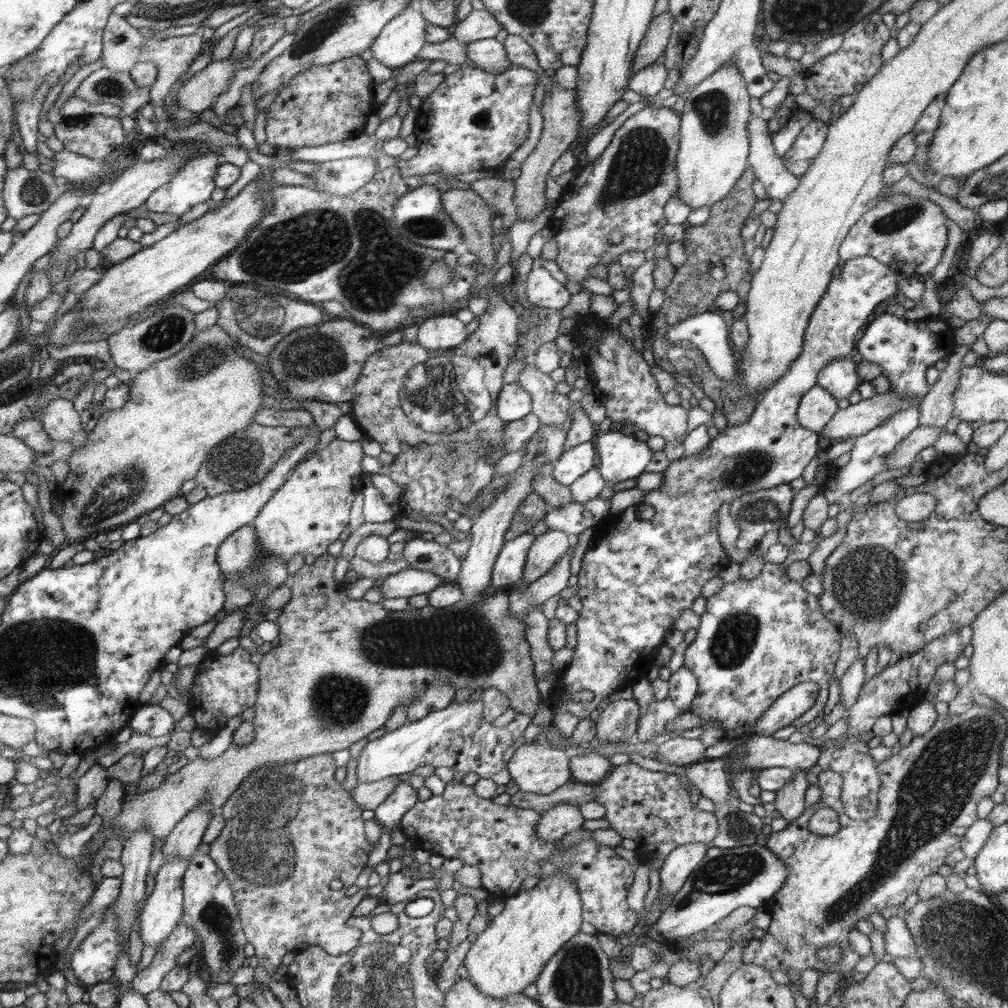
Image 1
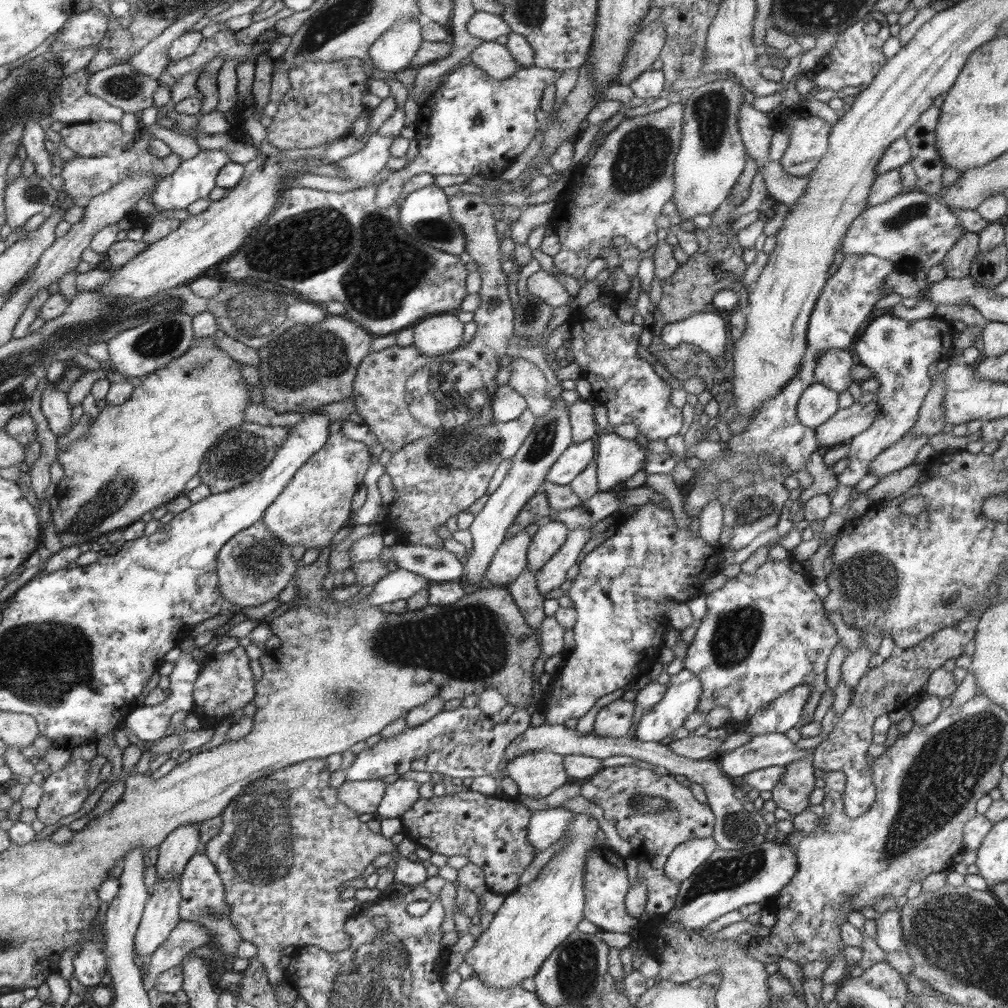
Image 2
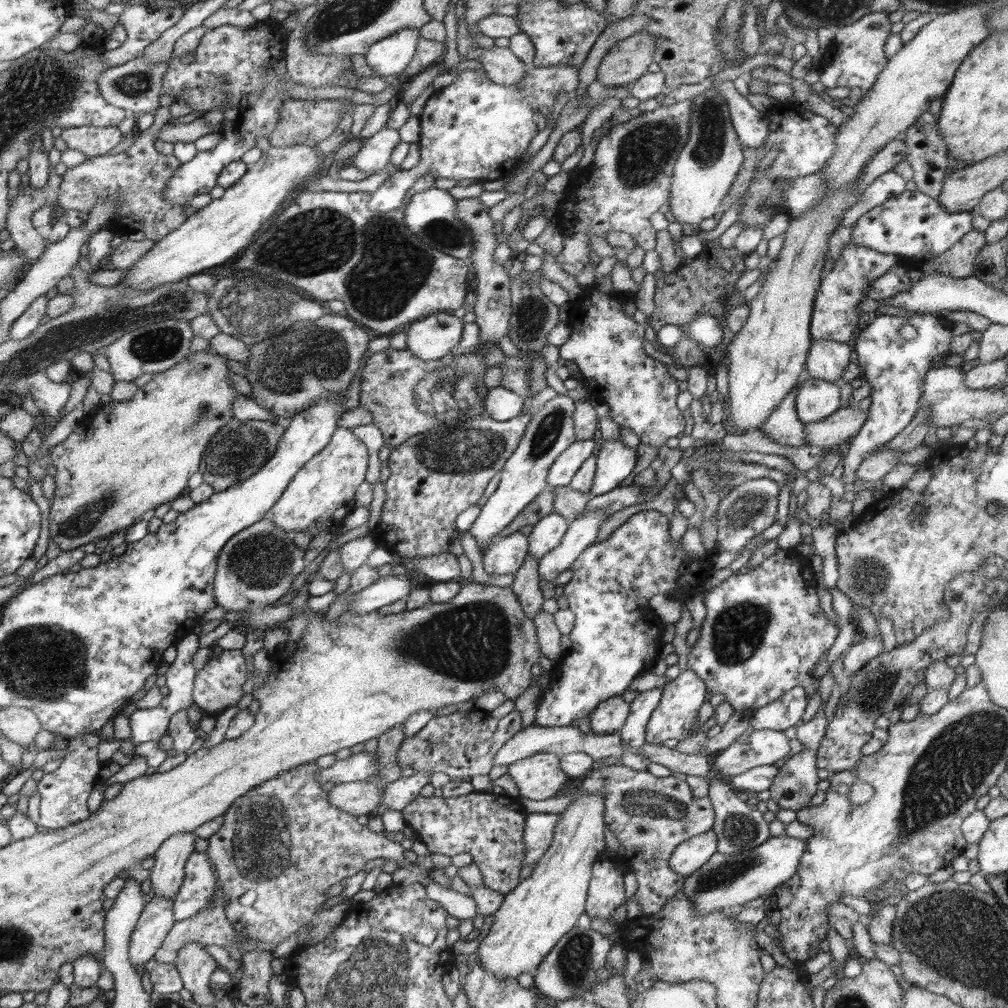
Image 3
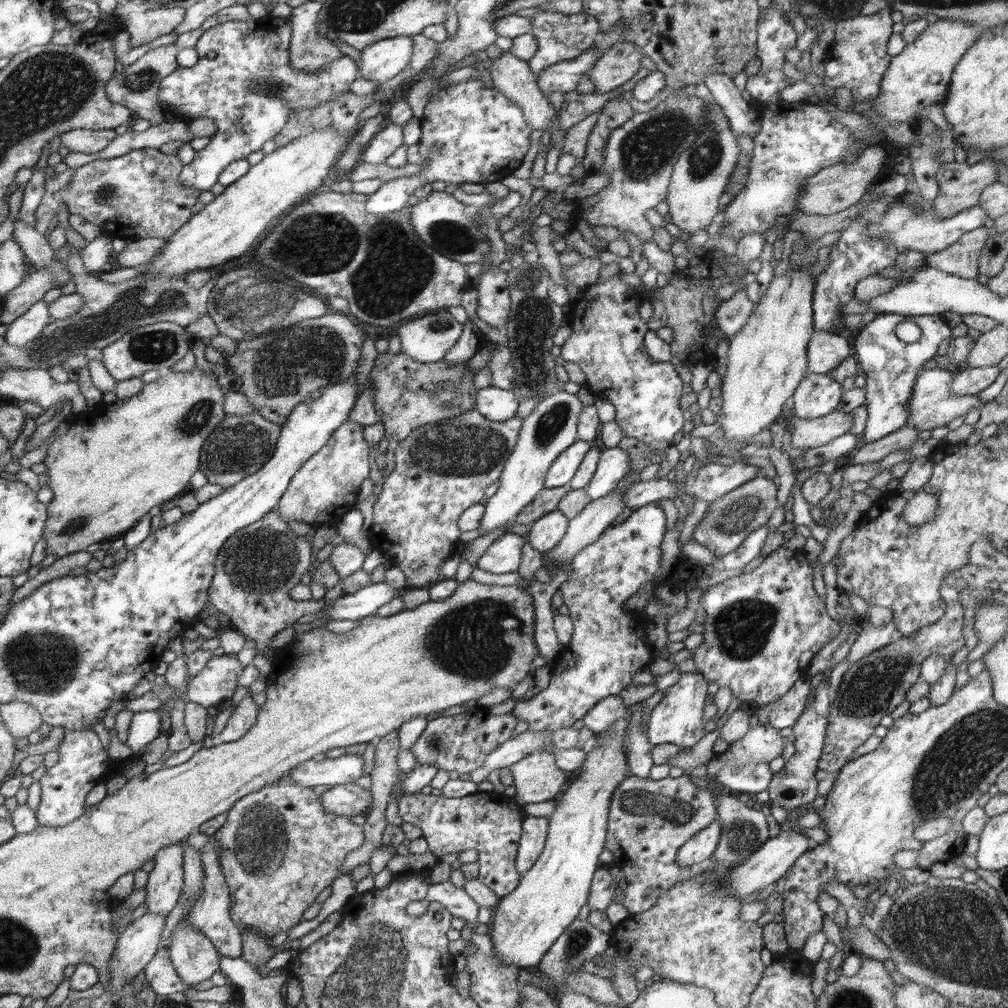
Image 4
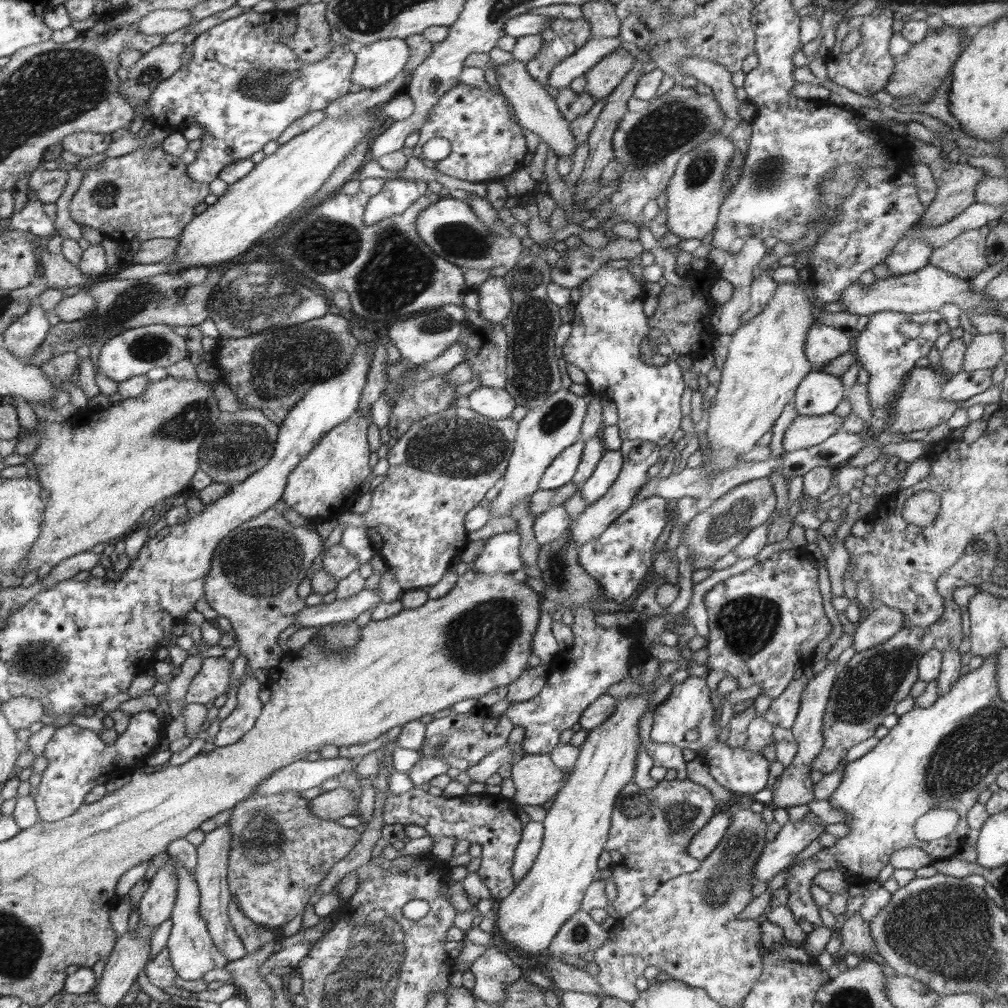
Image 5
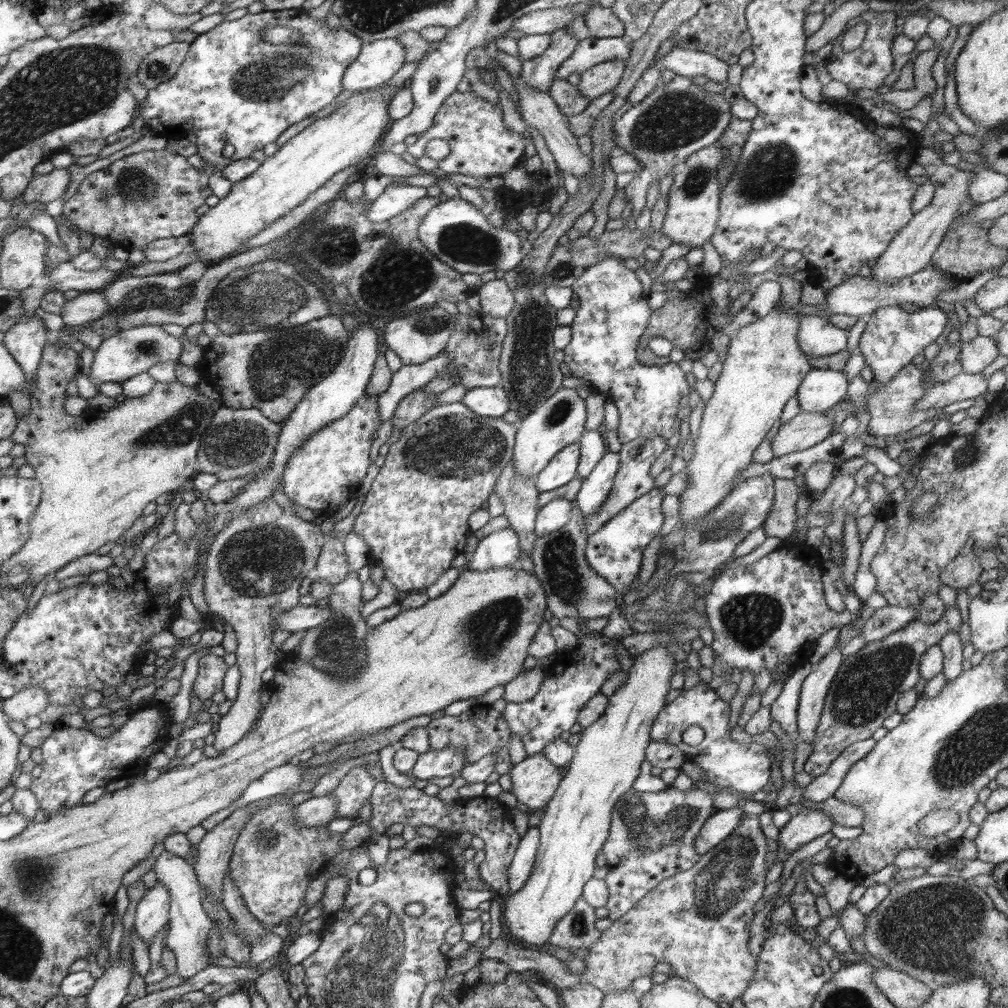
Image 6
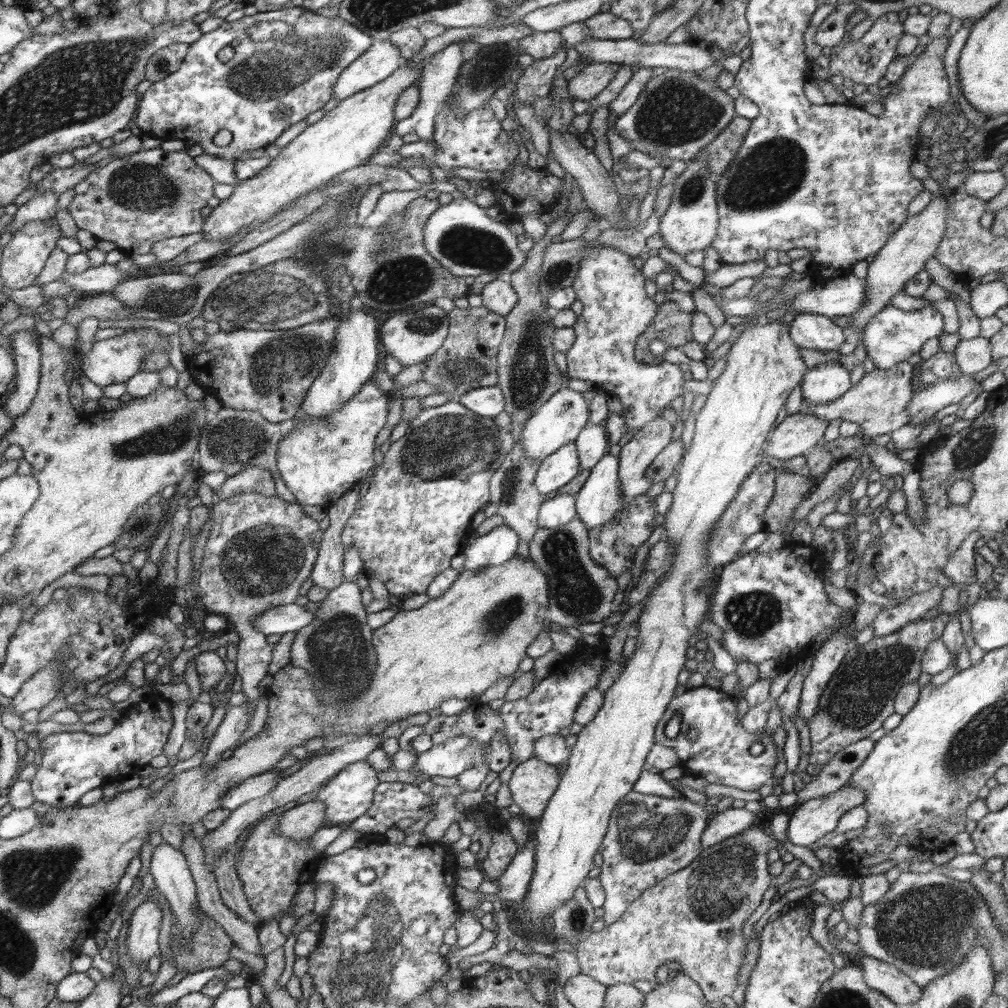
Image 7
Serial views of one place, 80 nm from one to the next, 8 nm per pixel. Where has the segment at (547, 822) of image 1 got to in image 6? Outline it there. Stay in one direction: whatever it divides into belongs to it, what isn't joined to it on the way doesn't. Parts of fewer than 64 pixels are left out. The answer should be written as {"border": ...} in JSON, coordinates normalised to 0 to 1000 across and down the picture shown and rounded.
{"border":[[[524,820],[522,827],[517,830],[511,843],[509,854],[504,860],[505,887],[511,886],[520,879],[520,874],[528,867],[531,851],[536,838],[536,824],[532,820]]]}

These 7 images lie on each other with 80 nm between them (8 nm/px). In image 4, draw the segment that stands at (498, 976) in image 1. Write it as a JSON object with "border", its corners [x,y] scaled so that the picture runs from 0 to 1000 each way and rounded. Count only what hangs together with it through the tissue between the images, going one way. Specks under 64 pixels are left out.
{"border":[[[621,706],[621,709],[603,724],[592,727],[591,732],[594,736],[591,740],[587,739],[587,743],[583,743],[573,773],[568,777],[563,777],[563,783],[557,786],[552,792],[553,801],[544,811],[544,830],[542,830],[538,847],[526,862],[516,867],[513,880],[506,887],[499,889],[489,903],[485,928],[489,942],[497,954],[511,956],[518,961],[535,956],[554,930],[560,927],[561,921],[563,921],[572,912],[575,901],[582,897],[589,866],[596,859],[595,846],[599,843],[602,833],[604,798],[608,786],[623,766],[618,734],[625,706]]]}

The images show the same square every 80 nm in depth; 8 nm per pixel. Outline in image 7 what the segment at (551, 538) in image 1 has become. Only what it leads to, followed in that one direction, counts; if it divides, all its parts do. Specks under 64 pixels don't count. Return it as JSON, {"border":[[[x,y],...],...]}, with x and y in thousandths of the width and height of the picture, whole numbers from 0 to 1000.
{"border":[[[554,489],[536,501],[533,521],[536,527],[546,527],[563,520],[571,512],[570,492]]]}

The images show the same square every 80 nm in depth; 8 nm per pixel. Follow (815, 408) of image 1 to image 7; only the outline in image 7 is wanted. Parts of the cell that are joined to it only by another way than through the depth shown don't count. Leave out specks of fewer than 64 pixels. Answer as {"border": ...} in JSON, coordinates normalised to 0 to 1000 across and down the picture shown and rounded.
{"border":[[[835,359],[802,366],[795,379],[801,401],[825,399],[845,384],[844,369],[835,365]]]}

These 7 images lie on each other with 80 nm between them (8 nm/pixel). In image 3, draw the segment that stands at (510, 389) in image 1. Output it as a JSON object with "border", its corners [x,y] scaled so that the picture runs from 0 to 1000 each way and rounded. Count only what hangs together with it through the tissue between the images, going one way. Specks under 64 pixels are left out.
{"border":[[[498,383],[486,385],[478,392],[481,411],[493,418],[512,415],[520,405],[520,396]]]}

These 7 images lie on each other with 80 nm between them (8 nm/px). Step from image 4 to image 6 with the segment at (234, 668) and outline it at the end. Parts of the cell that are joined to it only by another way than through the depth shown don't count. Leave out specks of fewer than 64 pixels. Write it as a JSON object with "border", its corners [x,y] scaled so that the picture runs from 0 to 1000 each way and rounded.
{"border":[[[210,649],[200,651],[196,658],[195,673],[190,681],[192,691],[202,697],[206,692],[210,692],[212,687],[220,685],[220,675],[226,662],[225,656],[218,651]]]}

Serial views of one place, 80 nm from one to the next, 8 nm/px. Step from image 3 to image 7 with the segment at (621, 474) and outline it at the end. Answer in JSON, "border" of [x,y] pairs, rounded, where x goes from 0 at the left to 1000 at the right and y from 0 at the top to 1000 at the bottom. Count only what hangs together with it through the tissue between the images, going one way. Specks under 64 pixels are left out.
{"border":[[[601,450],[584,465],[583,474],[570,490],[572,512],[585,525],[608,517],[619,501],[614,481],[614,453]]]}

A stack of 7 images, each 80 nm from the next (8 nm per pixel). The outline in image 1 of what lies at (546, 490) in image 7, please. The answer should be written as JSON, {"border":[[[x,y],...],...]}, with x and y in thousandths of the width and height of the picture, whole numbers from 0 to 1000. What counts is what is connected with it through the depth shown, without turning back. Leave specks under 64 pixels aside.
{"border":[[[583,438],[560,447],[550,458],[549,471],[556,480],[565,482],[592,460],[588,438]]]}

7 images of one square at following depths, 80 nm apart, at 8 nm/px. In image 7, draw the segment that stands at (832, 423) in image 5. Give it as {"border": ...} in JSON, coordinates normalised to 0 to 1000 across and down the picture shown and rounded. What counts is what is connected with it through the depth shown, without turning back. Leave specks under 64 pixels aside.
{"border":[[[802,410],[782,412],[772,424],[765,427],[757,442],[758,450],[774,456],[800,452],[817,437],[817,428],[821,422],[820,417]]]}

